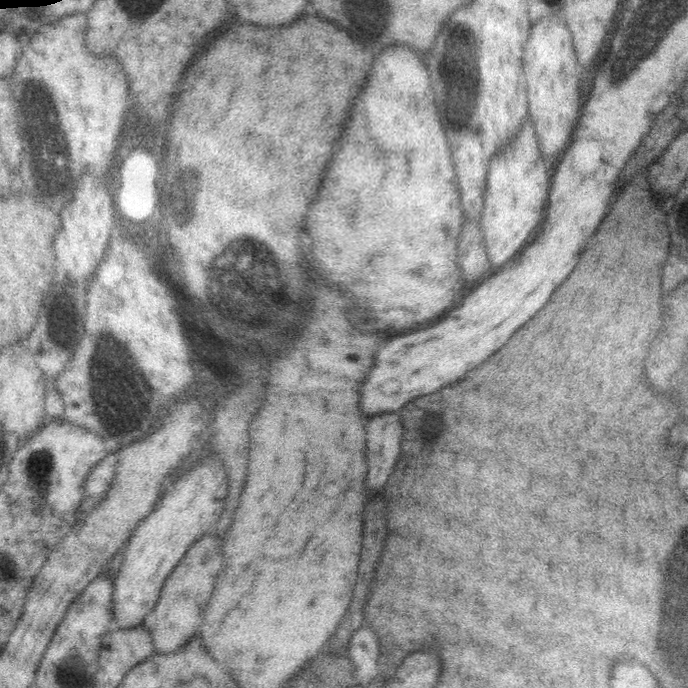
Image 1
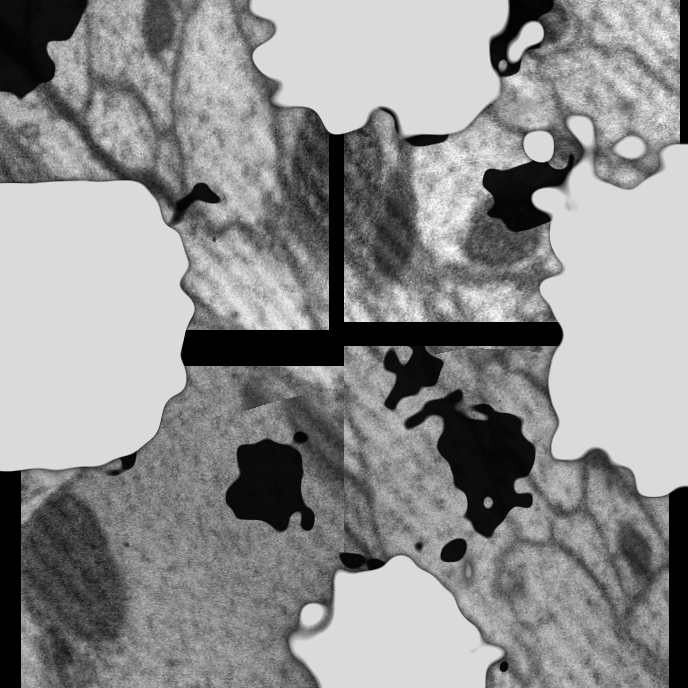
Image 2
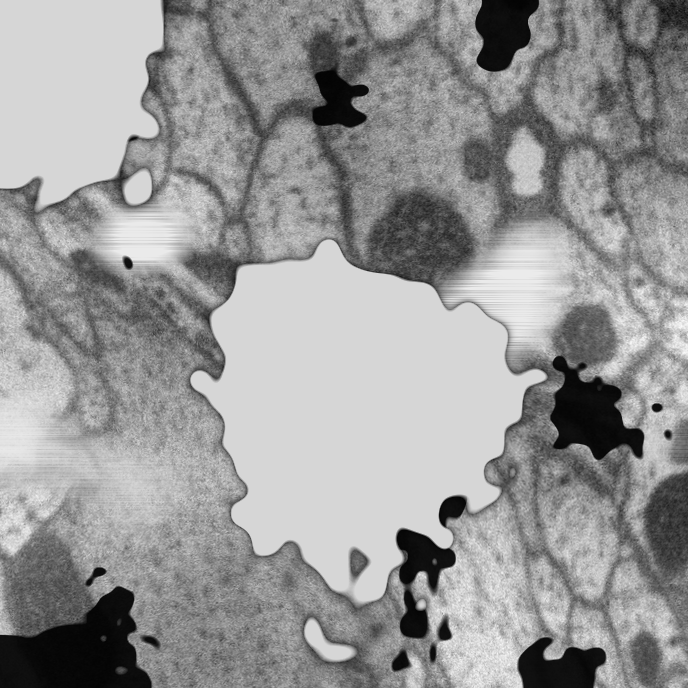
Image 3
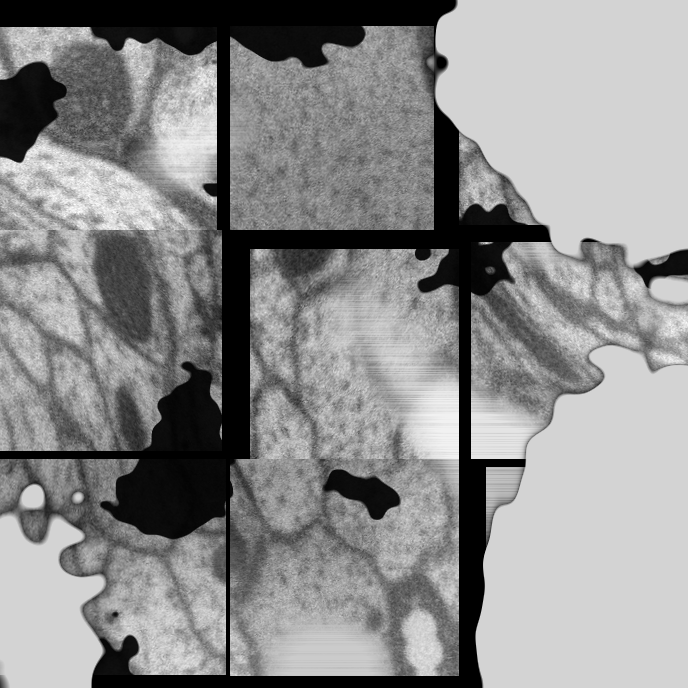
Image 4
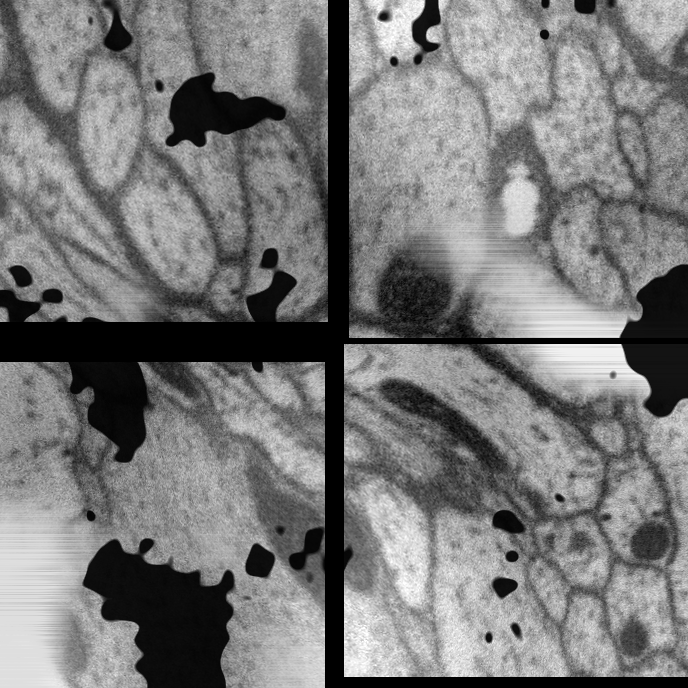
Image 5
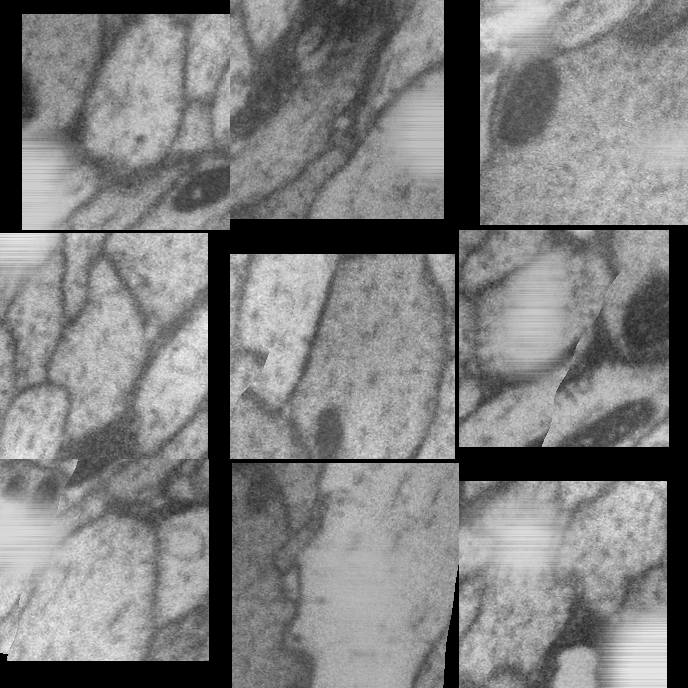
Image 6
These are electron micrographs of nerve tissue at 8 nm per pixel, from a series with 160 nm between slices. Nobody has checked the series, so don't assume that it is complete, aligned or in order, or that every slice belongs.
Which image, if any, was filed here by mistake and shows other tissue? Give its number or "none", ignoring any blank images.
none

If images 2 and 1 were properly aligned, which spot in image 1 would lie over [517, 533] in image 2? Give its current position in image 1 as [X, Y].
[188, 660]

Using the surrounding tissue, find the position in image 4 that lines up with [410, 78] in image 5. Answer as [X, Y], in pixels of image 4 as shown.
[311, 586]

